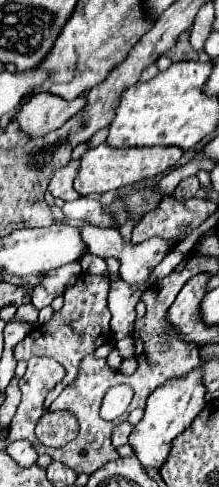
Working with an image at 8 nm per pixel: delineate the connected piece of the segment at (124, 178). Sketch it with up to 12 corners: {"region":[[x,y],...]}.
{"region":[[180,147],[88,149],[74,189],[84,197],[154,179]]}

